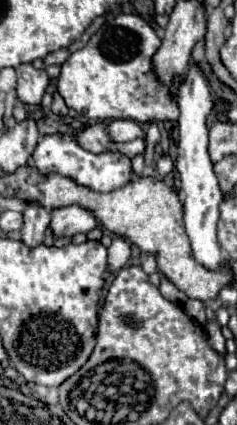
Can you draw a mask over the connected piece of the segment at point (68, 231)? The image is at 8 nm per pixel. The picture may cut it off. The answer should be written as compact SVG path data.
M77 204L51 210L51 230L55 236L73 238L75 234L81 234L81 232L87 234L95 226L97 226L95 216Z

